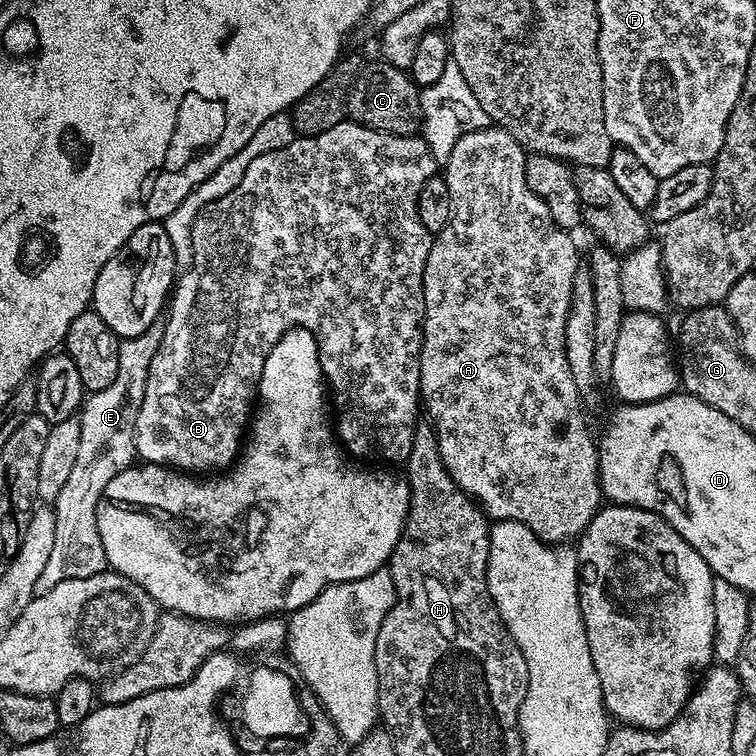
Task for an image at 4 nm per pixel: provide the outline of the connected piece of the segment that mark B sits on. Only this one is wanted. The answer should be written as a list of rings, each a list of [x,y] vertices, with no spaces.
[[[351,122],[336,124],[330,130],[326,130],[317,136],[300,136],[292,140],[290,146],[286,146],[282,150],[274,150],[270,154],[262,154],[258,158],[254,158],[250,162],[250,166],[246,166],[246,174],[242,174],[242,182],[238,182],[238,186],[234,186],[234,190],[230,190],[230,194],[226,194],[222,198],[218,198],[214,202],[207,204],[192,224],[192,264],[183,275],[175,281],[174,291],[170,296],[170,307],[167,309],[166,319],[164,320],[162,346],[158,346],[158,354],[154,354],[154,362],[150,362],[150,374],[146,378],[146,394],[142,398],[142,410],[138,410],[138,422],[136,423],[137,457],[139,457],[141,461],[150,464],[162,464],[169,468],[183,470],[188,474],[208,474],[213,470],[227,469],[229,465],[237,459],[238,453],[241,451],[242,441],[245,439],[246,429],[249,427],[250,417],[254,412],[254,401],[258,396],[262,366],[266,366],[266,358],[270,354],[270,350],[276,345],[278,338],[282,338],[282,334],[286,334],[286,330],[290,330],[291,328],[305,328],[306,330],[310,330],[310,334],[314,334],[316,345],[320,351],[320,365],[324,371],[327,387],[330,389],[331,399],[334,401],[334,420],[338,425],[338,439],[341,445],[343,445],[353,457],[359,458],[364,462],[389,460],[390,463],[396,464],[399,460],[400,463],[407,461],[418,423],[416,412],[418,416],[418,409],[422,404],[420,398],[420,337],[424,326],[424,271],[426,270],[426,258],[430,254],[430,246],[433,242],[433,237],[426,230],[426,226],[422,226],[422,222],[418,218],[418,194],[422,190],[422,186],[426,186],[429,178],[437,175],[437,172],[438,162],[434,158],[434,154],[430,150],[428,143],[419,135],[395,136],[394,134],[386,134],[378,130],[370,130],[366,126],[353,124]]]

